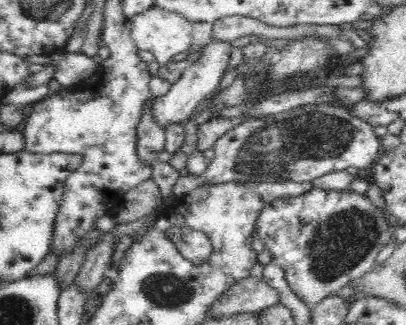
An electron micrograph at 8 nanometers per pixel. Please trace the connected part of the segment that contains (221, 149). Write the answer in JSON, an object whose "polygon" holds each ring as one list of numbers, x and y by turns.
{"polygon":[[306,105,293,110,281,111,264,118,244,120,233,129,219,137,213,145,215,156,208,163,203,174,180,176,172,187,174,197,182,198,202,184,221,184,226,182,313,182,326,173,344,171,356,167,368,171,382,154,380,138,374,134,370,122,351,116,348,110,330,105]]}

